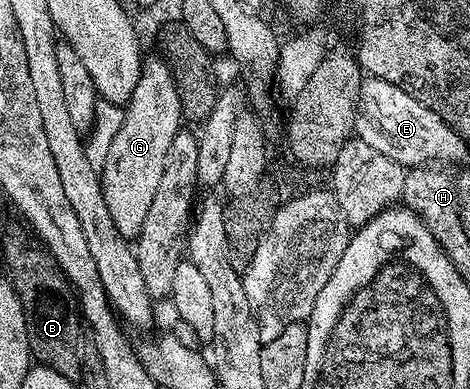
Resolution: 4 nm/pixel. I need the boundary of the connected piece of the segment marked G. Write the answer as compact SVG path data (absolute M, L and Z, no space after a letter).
M163 55L148 56L140 70L134 93L124 108L123 124L110 142L106 162L100 169L101 189L106 207L114 220L117 232L125 238L134 238L142 230L142 221L154 202L162 170L166 170L166 156L170 154L170 142L182 130L180 120L185 119L180 91Z

